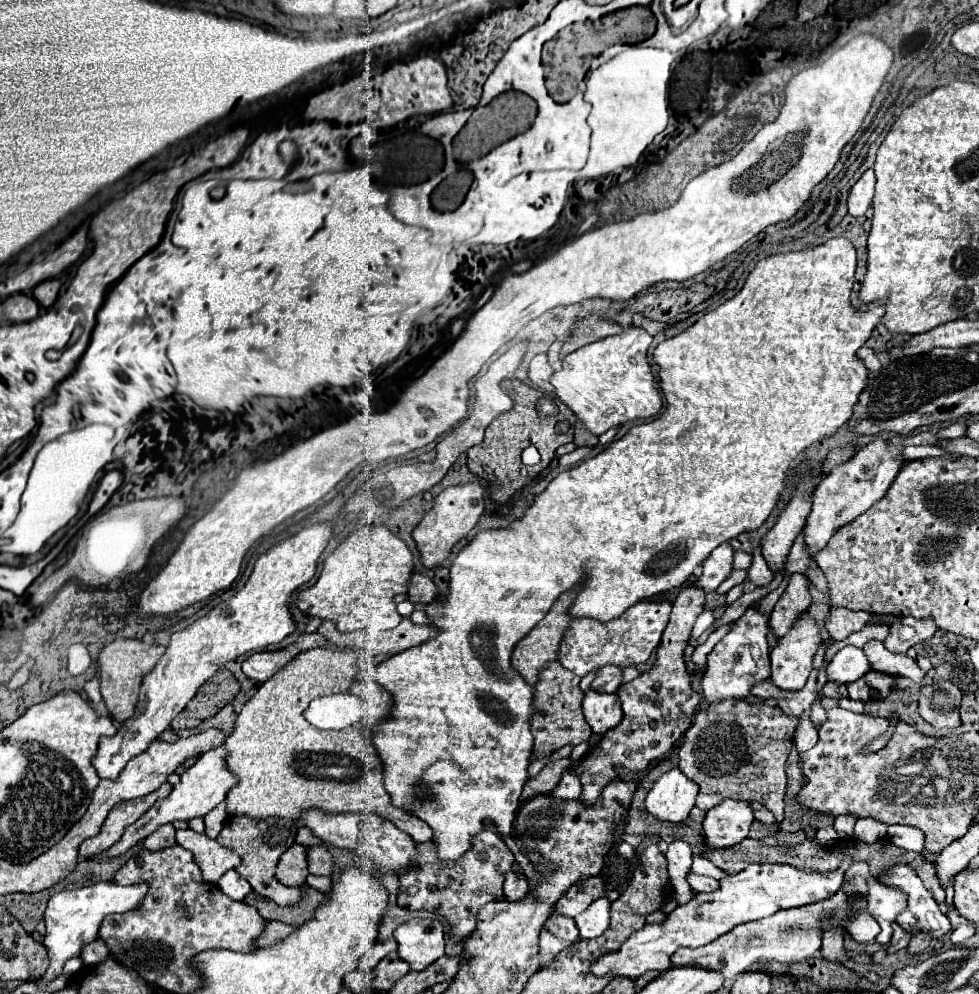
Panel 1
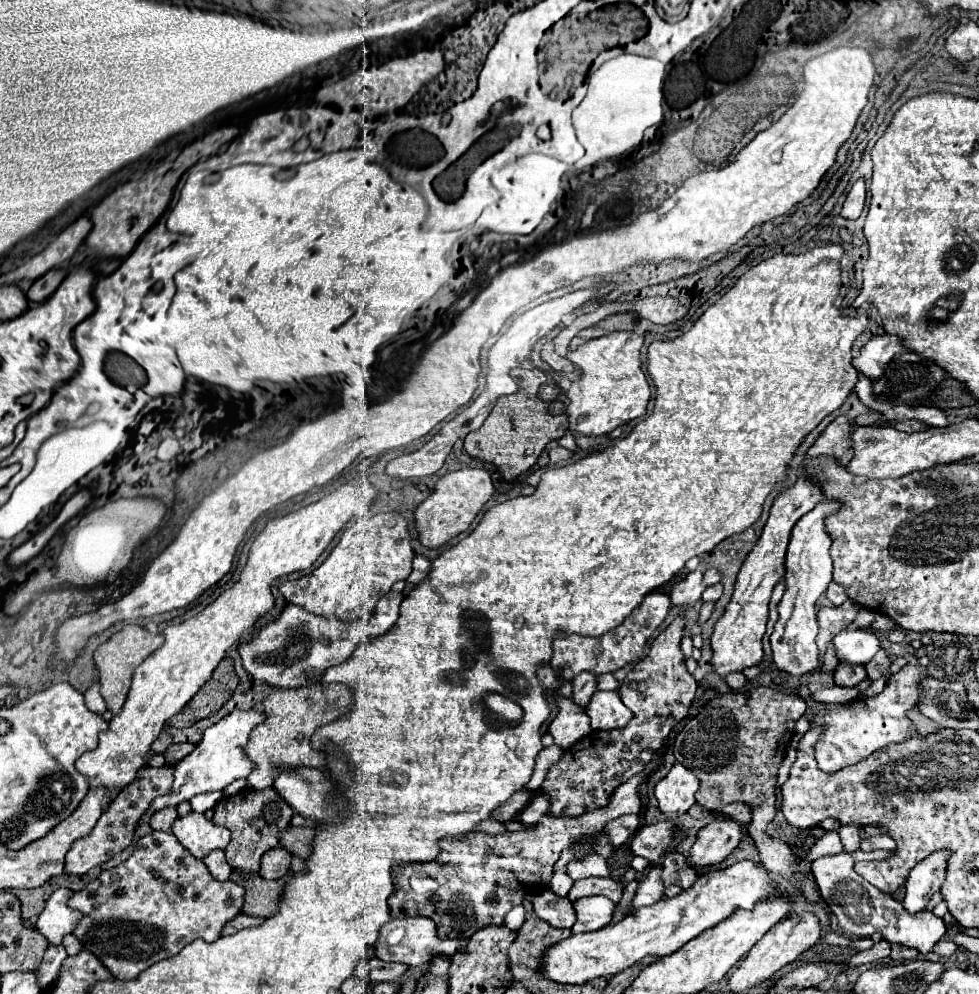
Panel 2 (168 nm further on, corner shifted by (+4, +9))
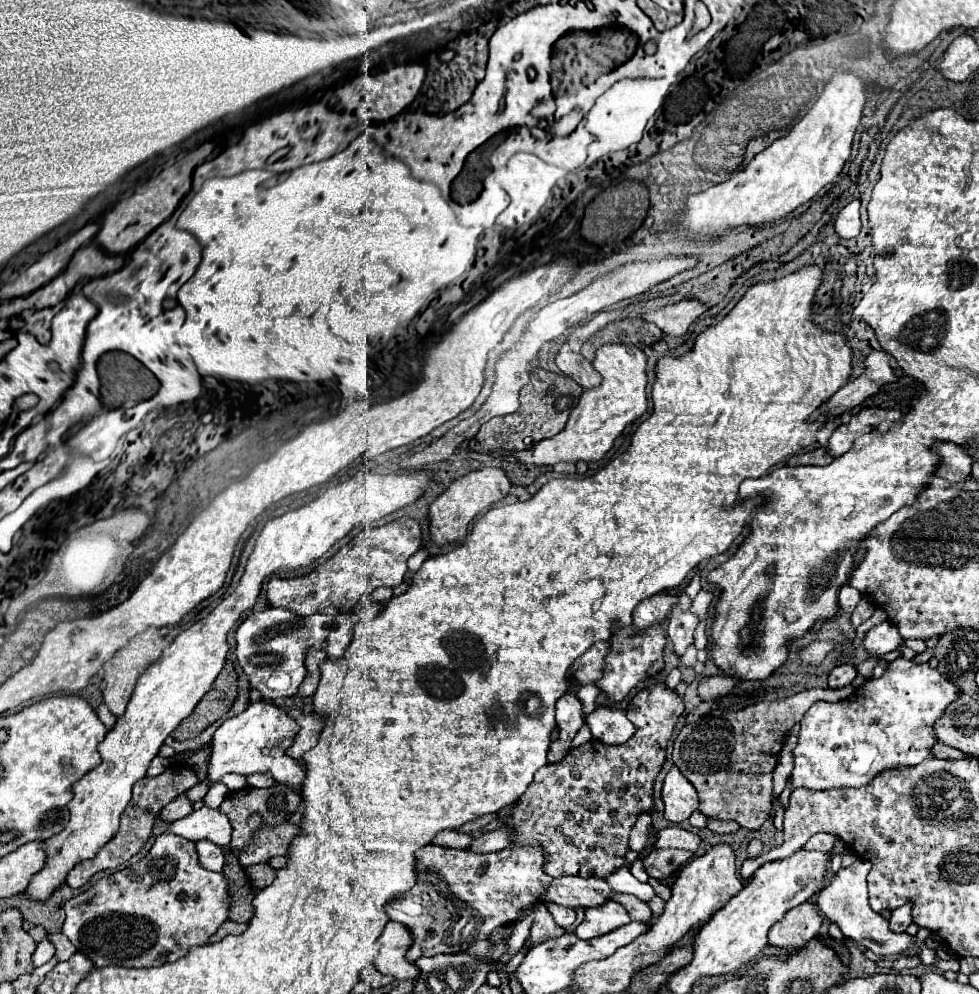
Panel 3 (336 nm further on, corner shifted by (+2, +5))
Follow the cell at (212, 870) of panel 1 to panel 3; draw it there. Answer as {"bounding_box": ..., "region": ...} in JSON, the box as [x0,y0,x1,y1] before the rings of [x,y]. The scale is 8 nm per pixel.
{"bounding_box":[169,806,231,846],"region":[[[203,806],[201,810],[171,822],[169,830],[193,842],[203,838],[215,842],[217,846],[227,846],[231,842],[231,824],[227,816],[221,810],[209,806]]]}

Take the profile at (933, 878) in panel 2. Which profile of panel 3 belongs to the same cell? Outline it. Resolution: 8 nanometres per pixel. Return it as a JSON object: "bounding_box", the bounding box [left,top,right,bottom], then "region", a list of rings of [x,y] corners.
{"bounding_box":[889,904,911,932],"region":[[[911,904],[901,906],[899,910],[895,910],[889,918],[889,926],[893,932],[905,932],[907,926],[911,924]]]}

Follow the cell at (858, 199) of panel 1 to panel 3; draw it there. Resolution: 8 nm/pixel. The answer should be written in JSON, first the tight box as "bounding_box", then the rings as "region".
{"bounding_box":[835,200,861,240],"region":[[[859,200],[849,202],[835,218],[835,232],[839,238],[851,240],[859,236],[861,232],[861,220],[859,220]]]}

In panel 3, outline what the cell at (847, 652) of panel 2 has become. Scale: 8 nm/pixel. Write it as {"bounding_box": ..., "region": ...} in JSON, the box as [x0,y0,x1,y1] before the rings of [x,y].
{"bounding_box":[865,622,903,654],"region":[[[883,622],[879,626],[873,626],[865,636],[865,648],[871,654],[887,654],[897,650],[903,644],[903,638],[899,630],[891,622]]]}

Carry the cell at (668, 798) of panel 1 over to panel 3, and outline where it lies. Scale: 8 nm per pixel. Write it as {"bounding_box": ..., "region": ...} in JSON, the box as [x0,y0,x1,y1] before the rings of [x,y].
{"bounding_box":[661,766,699,824],"region":[[[675,766],[665,776],[661,796],[665,802],[665,818],[673,824],[687,820],[699,806],[695,788]]]}

